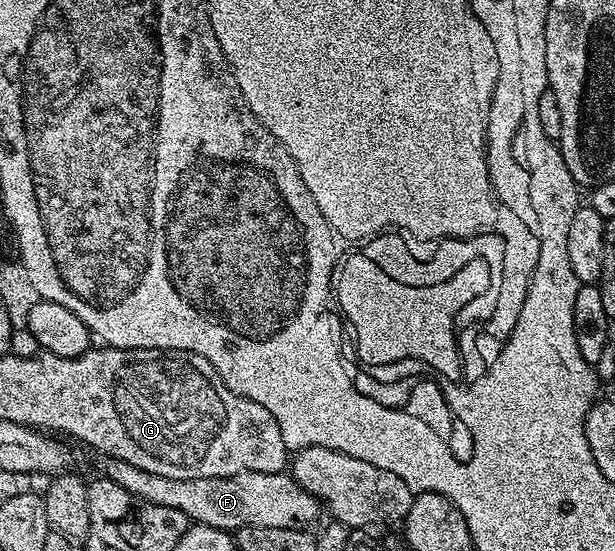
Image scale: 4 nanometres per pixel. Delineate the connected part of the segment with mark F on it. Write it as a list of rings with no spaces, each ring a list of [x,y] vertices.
[[[106,458],[104,474],[115,485],[123,485],[127,493],[155,505],[167,505],[167,509],[179,509],[193,523],[218,527],[233,533],[238,527],[262,527],[263,529],[309,529],[320,515],[323,504],[307,489],[296,483],[292,475],[279,473],[235,473],[231,477],[195,477],[176,479],[159,473],[147,473],[127,461]]]

